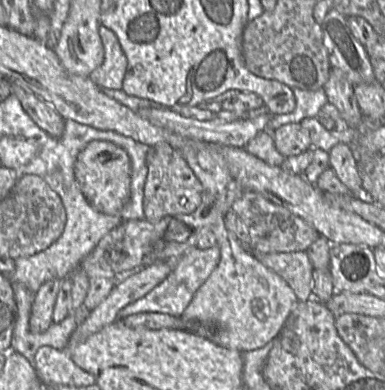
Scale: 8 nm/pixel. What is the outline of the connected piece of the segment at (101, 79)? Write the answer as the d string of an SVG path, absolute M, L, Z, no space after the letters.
M103 26L99 35L104 49L102 64L89 75L90 80L99 88L122 89L127 68L127 58L115 33Z

